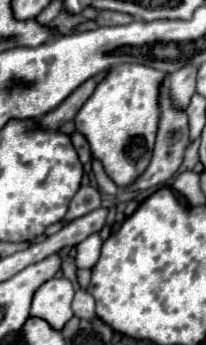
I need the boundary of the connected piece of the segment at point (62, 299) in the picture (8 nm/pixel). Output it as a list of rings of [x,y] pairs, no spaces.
[[[55,277],[43,283],[33,297],[31,315],[47,319],[55,329],[63,329],[63,325],[73,317],[73,311],[71,311],[73,293],[75,289],[71,281],[65,277],[61,279]]]

